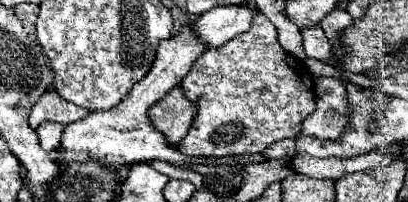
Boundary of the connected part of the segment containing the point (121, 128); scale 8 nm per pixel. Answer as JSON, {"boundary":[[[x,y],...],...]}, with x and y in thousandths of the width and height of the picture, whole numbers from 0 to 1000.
{"boundary":[[[449,129],[444,168],[400,198],[385,238],[385,287],[375,307],[375,337],[360,356],[350,396],[341,396],[321,455],[297,495],[287,525],[248,554],[223,554],[213,584],[189,594],[154,644],[150,683],[150,752],[159,772],[145,772],[145,792],[174,792],[174,802],[208,802],[213,782],[233,782],[252,802],[267,832],[287,832],[297,812],[331,812],[331,802],[370,802],[370,792],[400,792],[424,822],[444,822],[468,842],[483,812],[522,802],[527,782],[463,782],[449,752],[434,752],[400,673],[385,653],[365,594],[365,535],[395,495],[419,436],[439,426],[449,376],[468,347],[473,307],[502,257],[502,228],[483,198],[478,158],[463,129]]]}

